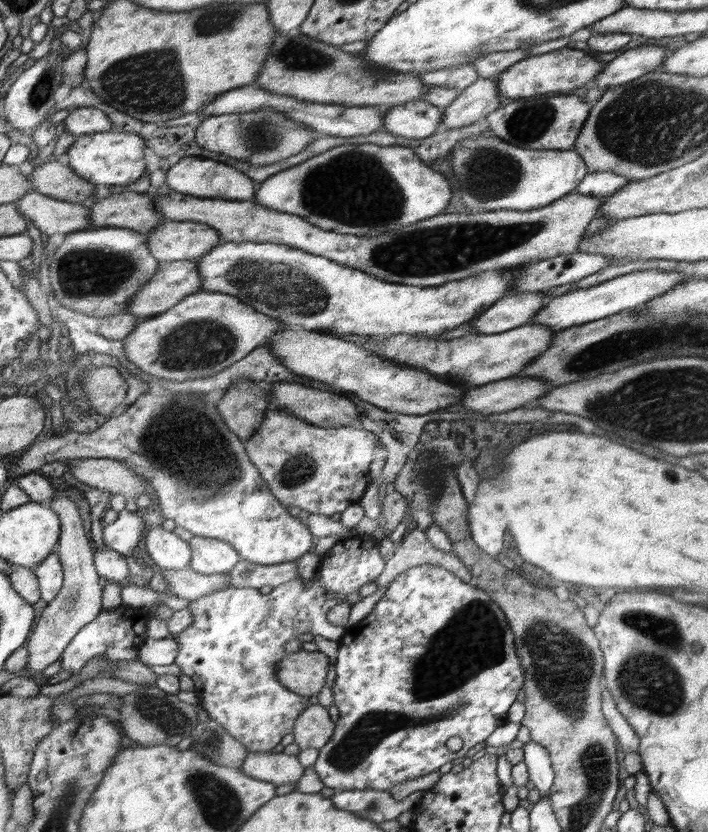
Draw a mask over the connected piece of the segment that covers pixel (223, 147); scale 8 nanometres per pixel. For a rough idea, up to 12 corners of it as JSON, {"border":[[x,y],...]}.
{"border":[[268,107],[195,124],[210,151],[276,164],[318,132]]}

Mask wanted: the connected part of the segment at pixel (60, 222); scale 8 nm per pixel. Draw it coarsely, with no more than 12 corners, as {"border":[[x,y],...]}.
{"border":[[28,190],[18,213],[44,234],[90,228],[89,205]]}

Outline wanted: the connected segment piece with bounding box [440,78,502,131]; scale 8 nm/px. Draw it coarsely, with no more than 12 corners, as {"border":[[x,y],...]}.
{"border":[[478,79],[442,111],[441,130],[482,121],[501,106],[498,84]]}

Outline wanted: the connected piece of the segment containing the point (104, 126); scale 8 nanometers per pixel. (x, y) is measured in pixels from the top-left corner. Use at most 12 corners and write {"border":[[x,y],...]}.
{"border":[[77,107],[63,120],[76,137],[111,130],[96,107]]}

